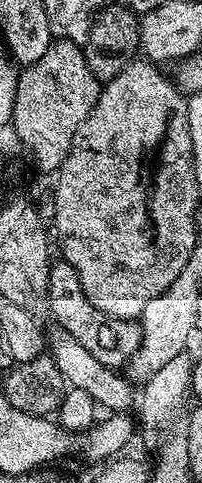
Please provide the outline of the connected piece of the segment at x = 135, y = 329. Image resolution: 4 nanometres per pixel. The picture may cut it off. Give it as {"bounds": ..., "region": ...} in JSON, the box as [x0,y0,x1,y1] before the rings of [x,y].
{"bounds":[45,260,141,368],"region":[[[57,260],[50,265],[45,298],[49,302],[50,312],[53,313],[52,321],[71,332],[71,336],[75,336],[75,340],[79,340],[79,344],[83,344],[83,348],[87,348],[87,352],[91,352],[91,356],[99,360],[99,364],[114,368],[124,367],[129,357],[137,351],[141,342],[140,325],[133,320],[112,318],[99,312],[99,308],[95,308],[95,304],[87,300],[83,286],[79,284],[79,276],[69,262]]]}

